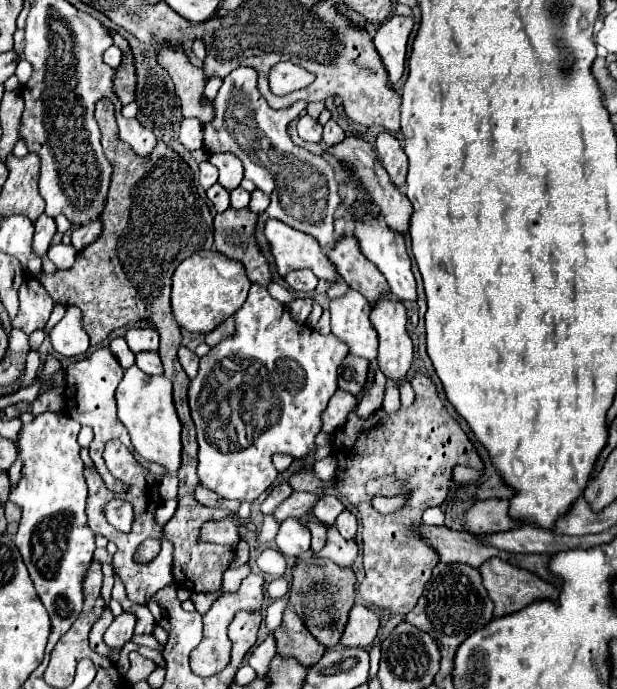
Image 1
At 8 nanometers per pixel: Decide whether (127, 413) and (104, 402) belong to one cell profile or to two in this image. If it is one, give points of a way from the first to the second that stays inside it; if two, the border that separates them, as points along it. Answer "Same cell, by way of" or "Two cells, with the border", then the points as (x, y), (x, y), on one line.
Two cells, with the border (125, 370), (124, 376), (115, 392), (118, 419), (126, 426), (134, 449), (144, 459), (165, 467), (167, 472)

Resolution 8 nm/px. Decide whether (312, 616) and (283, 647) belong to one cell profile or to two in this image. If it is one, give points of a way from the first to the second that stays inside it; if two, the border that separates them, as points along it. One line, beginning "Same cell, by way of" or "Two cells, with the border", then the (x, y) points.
Two cells, with the border (291, 606), (298, 614), (298, 617), (302, 619), (308, 631), (328, 649)

